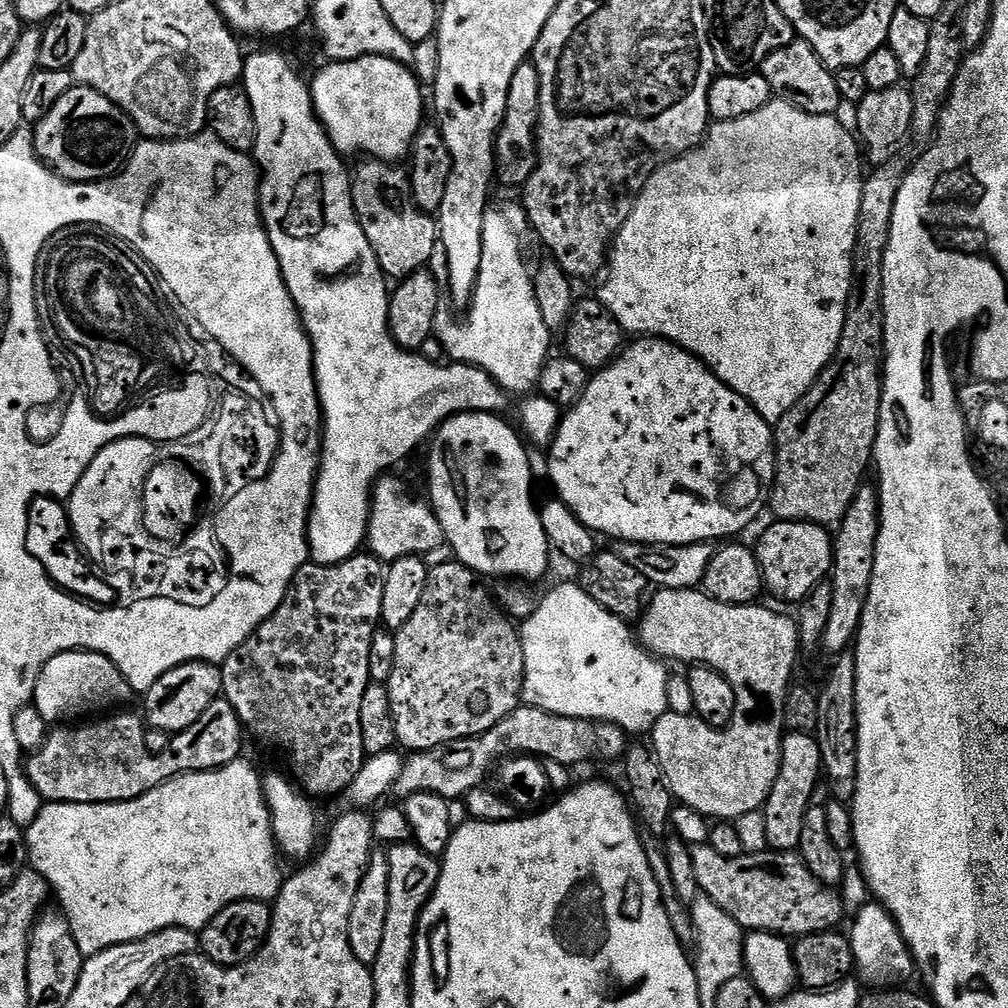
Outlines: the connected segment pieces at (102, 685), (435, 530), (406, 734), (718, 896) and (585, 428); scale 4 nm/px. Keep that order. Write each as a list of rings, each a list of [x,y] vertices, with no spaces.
[[[77,650],[63,652],[42,670],[36,683],[34,706],[38,714],[49,726],[59,725],[67,716],[80,716],[83,712],[96,712],[99,708],[108,708],[111,704],[124,704],[128,699],[133,699],[134,693],[128,679],[100,652],[86,652]]]
[[[385,474],[376,481],[372,490],[372,511],[368,513],[366,544],[371,555],[391,562],[403,556],[423,557],[424,552],[436,552],[445,547],[444,531],[435,512],[423,499],[415,500],[408,488],[392,474]]]
[[[451,563],[440,564],[437,568],[435,565],[429,571],[426,591],[422,594],[422,602],[418,602],[418,610],[414,610],[410,622],[406,622],[406,626],[402,626],[400,631],[395,633],[396,657],[394,658],[393,674],[386,683],[386,687],[390,698],[390,710],[394,714],[396,743],[401,749],[408,748],[409,753],[428,752],[432,748],[440,748],[455,740],[468,740],[471,736],[480,736],[486,730],[498,726],[498,722],[502,722],[502,718],[506,718],[516,708],[521,707],[524,695],[524,651],[517,625],[505,615],[500,604],[494,599],[493,593],[487,592],[480,585],[482,580],[477,573],[465,564]]]
[[[708,843],[694,844],[690,848],[694,858],[694,878],[698,878],[700,892],[748,932],[771,932],[773,936],[799,938],[839,929],[844,916],[844,904],[835,887],[818,882],[795,851],[745,852],[743,856],[718,854]]]
[[[636,338],[633,339],[633,341],[633,344],[631,341],[611,364],[599,369],[599,371],[589,379],[586,390],[582,394],[582,398],[579,402],[563,413],[560,425],[556,431],[556,437],[552,439],[552,443],[547,449],[547,452],[549,451],[548,476],[552,479],[553,486],[556,487],[555,495],[563,500],[564,505],[568,507],[581,522],[592,529],[593,533],[599,534],[601,537],[603,537],[602,535],[609,536],[612,542],[625,540],[626,542],[634,542],[635,544],[706,544],[709,542],[724,542],[729,538],[739,537],[736,535],[738,535],[747,524],[754,523],[755,520],[759,518],[760,511],[762,511],[763,508],[765,511],[772,494],[772,483],[774,482],[774,474],[776,473],[776,445],[774,443],[773,429],[754,411],[750,401],[746,398],[742,398],[734,389],[722,383],[693,352],[687,352],[685,348],[679,348],[678,345],[671,344],[669,340],[659,338]]]

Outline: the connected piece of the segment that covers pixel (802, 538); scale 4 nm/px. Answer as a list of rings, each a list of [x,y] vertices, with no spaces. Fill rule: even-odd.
[[[776,520],[754,544],[756,561],[764,579],[765,589],[780,600],[805,600],[820,584],[829,579],[832,571],[831,531],[810,522]]]

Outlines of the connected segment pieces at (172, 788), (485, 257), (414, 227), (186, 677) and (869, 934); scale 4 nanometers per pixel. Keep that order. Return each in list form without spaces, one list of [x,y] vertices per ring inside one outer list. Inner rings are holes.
[[[247,758],[235,760],[234,763],[228,764],[225,768],[215,768],[213,772],[187,772],[185,776],[176,776],[173,780],[167,780],[162,786],[158,786],[154,790],[150,790],[146,794],[142,794],[136,800],[127,800],[121,804],[49,804],[45,803],[40,809],[38,818],[34,818],[32,825],[26,830],[28,837],[28,864],[38,874],[42,874],[46,878],[49,889],[60,899],[59,907],[62,909],[64,917],[68,919],[70,930],[74,934],[74,942],[78,942],[78,950],[85,958],[98,954],[107,948],[113,948],[116,944],[125,944],[126,942],[134,942],[146,938],[150,934],[158,934],[167,928],[185,928],[191,932],[200,933],[210,922],[210,918],[214,918],[214,914],[218,914],[222,910],[226,910],[226,906],[230,906],[239,900],[263,900],[265,902],[275,901],[277,894],[280,893],[280,885],[282,883],[282,875],[280,876],[280,868],[276,865],[276,856],[278,857],[278,845],[276,837],[272,835],[272,813],[268,810],[268,804],[264,801],[264,782],[261,773],[256,773],[256,768]]]
[[[496,206],[489,207],[484,214],[482,230],[482,270],[478,274],[478,286],[472,295],[472,303],[466,312],[468,317],[464,321],[448,320],[445,324],[443,321],[438,328],[438,340],[440,336],[441,346],[452,355],[453,361],[486,370],[486,374],[493,376],[509,394],[531,393],[539,385],[544,363],[550,358],[550,333],[546,322],[542,322],[542,310],[538,310],[533,279],[533,273],[530,268],[528,272],[528,264],[524,261],[524,248],[520,245],[515,222],[506,213],[499,212]]]
[[[369,159],[368,164],[361,166],[351,177],[352,205],[356,211],[356,221],[362,226],[366,238],[370,238],[370,246],[378,258],[378,266],[385,277],[399,282],[405,276],[421,271],[432,255],[438,252],[438,224],[429,213],[416,205],[410,190],[407,171],[396,164],[386,164],[382,160]]]
[[[192,660],[188,664],[162,674],[162,678],[158,678],[158,682],[154,682],[154,686],[150,686],[150,690],[143,693],[144,716],[148,719],[147,727],[173,734],[184,732],[190,726],[194,726],[198,718],[202,718],[210,702],[221,699],[221,696],[220,668],[206,660]]]
[[[878,902],[871,903],[857,914],[852,930],[848,932],[851,949],[854,950],[857,981],[870,990],[888,990],[905,985],[902,983],[916,972],[912,953],[892,915]]]

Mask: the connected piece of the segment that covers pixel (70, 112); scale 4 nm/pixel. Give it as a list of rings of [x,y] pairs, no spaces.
[[[73,86],[35,125],[34,143],[41,160],[57,176],[74,184],[91,184],[117,175],[127,165],[136,151],[138,133],[136,124],[110,98],[93,88]]]

